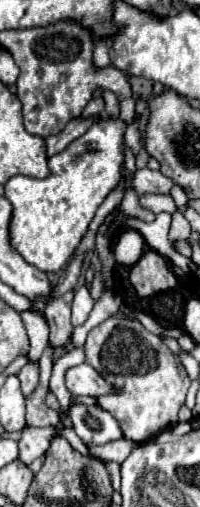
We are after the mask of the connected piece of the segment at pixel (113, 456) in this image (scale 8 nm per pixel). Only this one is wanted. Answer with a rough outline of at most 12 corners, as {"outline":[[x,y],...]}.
{"outline":[[120,438],[106,446],[88,446],[94,456],[122,464],[136,442]]}

